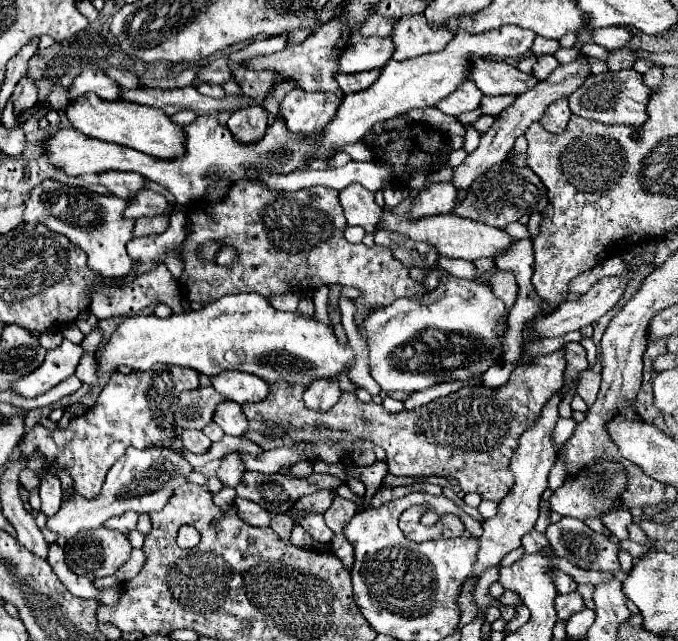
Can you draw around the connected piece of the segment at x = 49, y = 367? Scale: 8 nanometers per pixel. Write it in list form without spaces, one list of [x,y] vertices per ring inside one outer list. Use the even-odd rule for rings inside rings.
[[[62,340],[62,344],[58,348],[48,350],[42,366],[36,368],[34,372],[30,372],[28,376],[24,376],[22,380],[16,380],[12,384],[12,390],[26,398],[34,398],[34,396],[48,392],[50,388],[54,388],[56,384],[60,384],[62,380],[70,378],[76,372],[76,366],[78,366],[82,354],[84,354],[84,350],[80,344]]]

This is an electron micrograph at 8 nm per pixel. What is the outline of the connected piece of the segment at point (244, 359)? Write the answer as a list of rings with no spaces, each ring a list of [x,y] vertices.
[[[238,294],[238,296],[224,296],[202,310],[190,310],[182,314],[172,314],[168,318],[156,318],[156,316],[132,316],[126,318],[118,330],[112,334],[108,344],[104,346],[104,352],[100,356],[102,370],[110,374],[118,366],[126,364],[132,370],[148,370],[154,362],[192,368],[204,376],[218,376],[226,370],[240,370],[260,376],[266,382],[288,382],[288,384],[312,384],[316,378],[334,378],[340,376],[342,370],[350,370],[356,362],[354,350],[350,344],[340,344],[334,328],[330,324],[320,322],[316,316],[304,316],[298,310],[296,312],[280,312],[272,308],[272,304],[260,296],[260,294]]]

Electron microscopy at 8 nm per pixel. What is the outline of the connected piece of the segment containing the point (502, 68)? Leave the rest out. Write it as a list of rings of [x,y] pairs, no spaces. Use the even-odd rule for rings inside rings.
[[[482,58],[472,64],[468,80],[472,80],[486,96],[520,96],[540,82],[536,76],[520,72],[516,66]]]

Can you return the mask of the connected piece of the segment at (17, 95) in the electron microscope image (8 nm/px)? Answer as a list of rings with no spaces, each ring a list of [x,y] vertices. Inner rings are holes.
[[[24,76],[12,94],[12,102],[14,102],[14,112],[20,112],[20,108],[32,108],[32,104],[36,104],[38,100],[38,90],[32,84],[32,80],[28,76]]]

